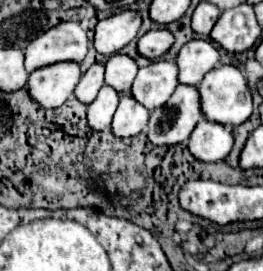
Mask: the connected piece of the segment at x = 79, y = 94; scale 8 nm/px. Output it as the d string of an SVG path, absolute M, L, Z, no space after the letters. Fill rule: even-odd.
M94 63L80 79L80 83L74 89L76 99L80 99L82 103L92 103L94 97L98 95L100 87L104 85L104 65L102 63Z

